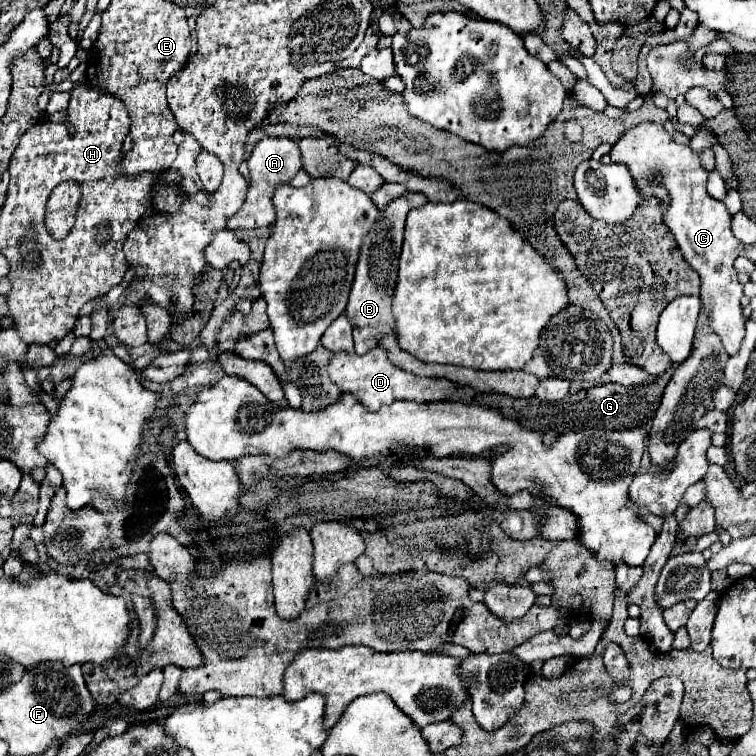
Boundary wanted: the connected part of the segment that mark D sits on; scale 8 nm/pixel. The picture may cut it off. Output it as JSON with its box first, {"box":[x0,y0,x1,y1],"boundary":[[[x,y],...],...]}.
{"box":[329,347,457,409],"boundary":[[[375,347],[365,355],[357,353],[335,353],[329,363],[329,377],[339,387],[341,393],[353,393],[357,401],[361,401],[369,409],[379,409],[381,405],[389,405],[395,399],[409,399],[409,401],[441,401],[447,399],[455,389],[457,383],[441,377],[417,377],[401,367],[395,367],[383,351],[383,347]]]}

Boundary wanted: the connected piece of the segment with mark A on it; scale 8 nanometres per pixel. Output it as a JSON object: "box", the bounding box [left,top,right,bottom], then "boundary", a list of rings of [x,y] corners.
{"box":[227,137,303,229],"boundary":[[[265,137],[259,141],[247,159],[249,171],[251,171],[251,185],[247,191],[247,199],[243,207],[229,219],[227,227],[229,229],[253,229],[253,227],[269,227],[275,223],[275,209],[273,209],[273,193],[279,185],[291,183],[291,179],[301,171],[303,161],[301,161],[301,151],[299,151],[299,141],[289,139],[289,137]]]}

